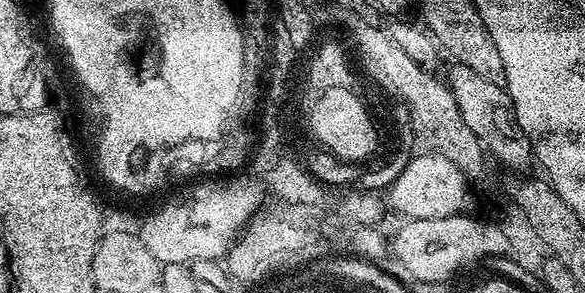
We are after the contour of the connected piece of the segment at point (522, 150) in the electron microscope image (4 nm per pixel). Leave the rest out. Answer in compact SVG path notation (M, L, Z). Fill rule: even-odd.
M453 64L451 68L448 84L455 98L458 115L464 125L476 135L494 161L495 159L500 161L512 171L522 171L518 173L529 172L526 170L534 163L531 142L518 123L513 120L514 107L505 88L485 80L468 66Z

